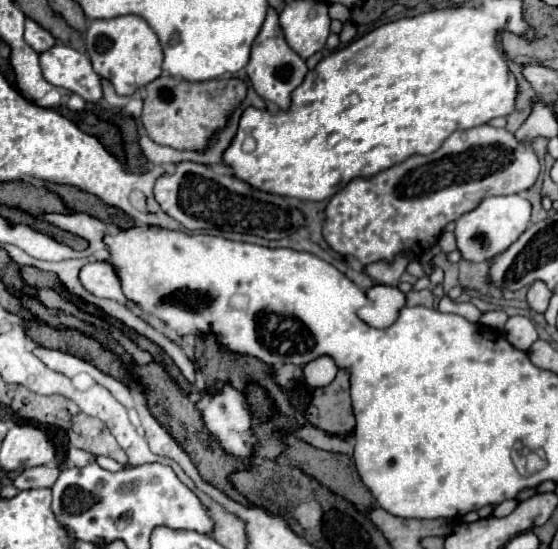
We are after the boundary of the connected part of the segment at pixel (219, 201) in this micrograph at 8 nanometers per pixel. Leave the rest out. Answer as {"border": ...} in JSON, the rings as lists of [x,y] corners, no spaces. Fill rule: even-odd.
{"border":[[[181,162],[173,174],[165,174],[155,184],[155,198],[163,212],[179,220],[187,230],[217,228],[223,232],[245,232],[267,240],[287,238],[305,224],[305,216],[287,198],[267,194],[249,184],[215,172],[211,166]]]}

